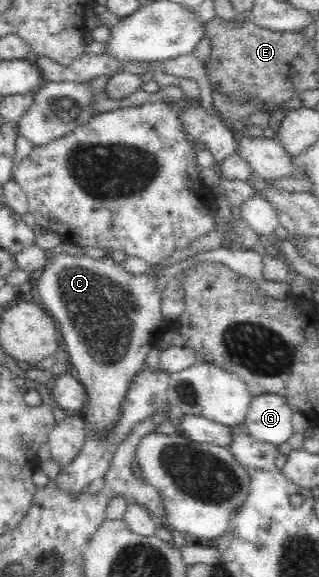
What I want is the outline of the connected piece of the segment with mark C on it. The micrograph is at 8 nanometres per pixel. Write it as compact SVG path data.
M54 252L42 270L38 288L46 312L55 320L61 337L62 347L68 351L69 367L85 388L88 399L86 420L93 425L95 435L106 437L112 433L114 423L122 417L120 405L132 381L142 369L146 354L154 348L163 336L170 336L175 327L161 315L162 295L155 289L157 283L148 275L131 275L121 264L113 261L110 254L102 259L92 259L86 255L72 256Z

